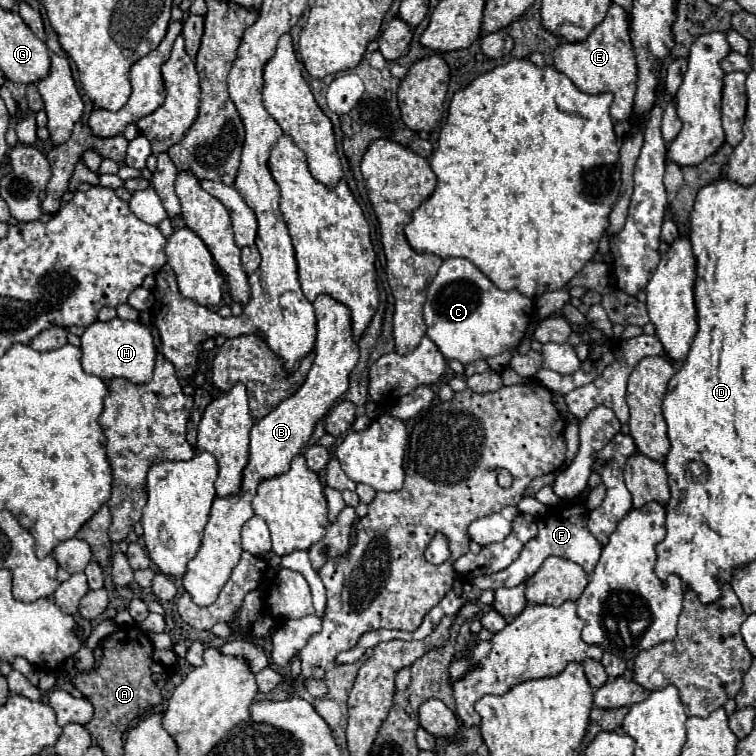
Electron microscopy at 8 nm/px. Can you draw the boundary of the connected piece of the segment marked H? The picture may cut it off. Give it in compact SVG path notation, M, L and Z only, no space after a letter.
M113 318L109 322L93 322L85 328L85 334L81 336L81 350L83 370L101 380L127 378L133 384L145 384L153 378L157 350L149 328L139 322L129 322L121 318Z

